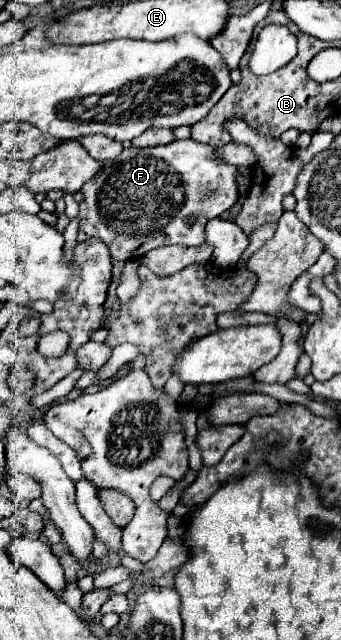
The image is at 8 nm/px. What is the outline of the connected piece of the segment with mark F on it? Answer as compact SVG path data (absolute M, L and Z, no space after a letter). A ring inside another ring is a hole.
M193 139L147 149L123 149L119 157L105 161L103 169L85 187L81 187L83 201L79 203L79 227L87 237L99 237L105 241L115 261L143 257L147 251L163 245L201 245L205 243L205 225L237 203L237 173L237 167L221 161L213 153L213 147L201 145ZM201 187L209 187L211 195L203 195L199 191Z

